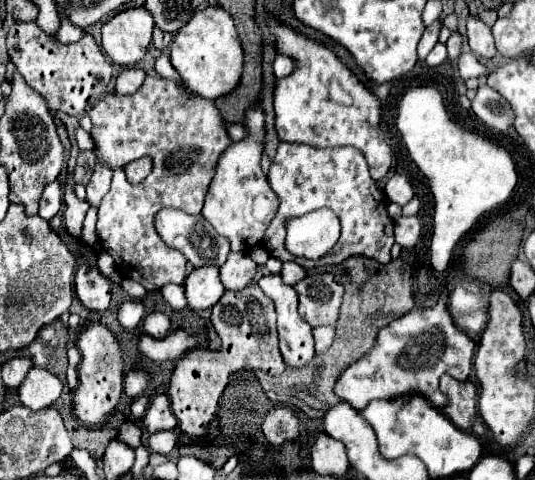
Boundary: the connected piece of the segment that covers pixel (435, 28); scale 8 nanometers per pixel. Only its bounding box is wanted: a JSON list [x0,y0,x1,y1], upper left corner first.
[417,21,443,61]

